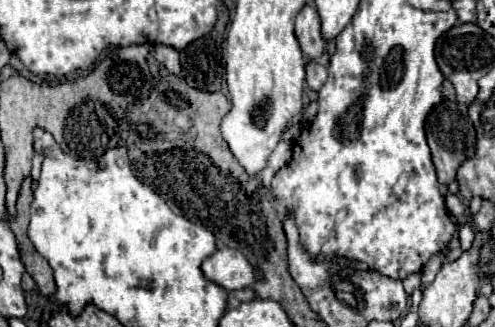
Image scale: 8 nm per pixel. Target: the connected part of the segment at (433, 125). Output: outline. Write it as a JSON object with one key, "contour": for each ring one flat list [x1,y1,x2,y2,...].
{"contour":[[444,101,442,105,438,105,426,119,426,139,428,147,432,149,432,161,440,185,450,185,456,179,458,167,464,161,472,159,476,151,476,133,468,117,468,107,464,103,452,103,452,101]]}

